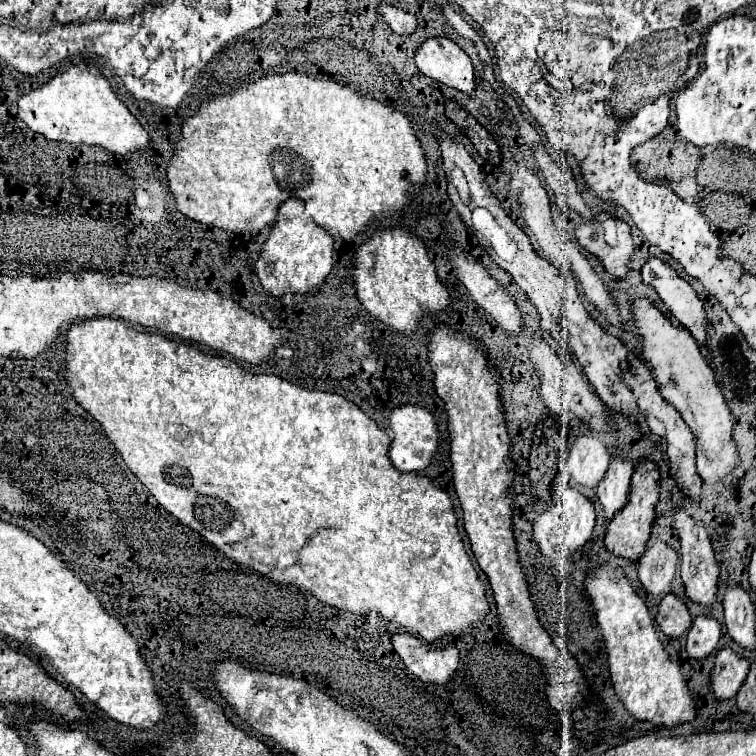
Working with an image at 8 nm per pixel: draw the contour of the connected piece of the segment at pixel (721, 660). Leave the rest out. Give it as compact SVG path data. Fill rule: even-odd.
M722 649L716 653L716 665L710 673L710 687L716 701L726 701L736 697L746 681L750 663L738 657L732 649Z

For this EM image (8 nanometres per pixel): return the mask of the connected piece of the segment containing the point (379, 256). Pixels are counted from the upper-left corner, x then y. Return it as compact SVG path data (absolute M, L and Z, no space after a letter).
M376 229L352 255L352 279L356 297L364 309L400 333L412 333L418 319L450 307L450 295L438 281L434 263L430 261L424 243L408 229Z

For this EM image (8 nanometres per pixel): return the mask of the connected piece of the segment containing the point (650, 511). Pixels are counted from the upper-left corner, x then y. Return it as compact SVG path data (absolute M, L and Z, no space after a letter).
M652 461L640 463L636 467L634 475L632 475L632 491L630 491L628 505L608 525L608 533L604 537L604 547L610 553L614 553L618 557L624 557L630 563L638 563L638 559L644 555L644 549L648 547L650 527L652 527L652 521L654 521L654 503L658 501L658 491L660 491L658 467Z

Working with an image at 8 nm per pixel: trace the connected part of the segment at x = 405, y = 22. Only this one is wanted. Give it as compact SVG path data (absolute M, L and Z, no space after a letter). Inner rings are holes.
M380 5L378 13L384 17L384 21L392 27L392 31L400 33L400 35L410 35L416 31L418 21L412 13L398 9L398 7L390 7L390 5Z

